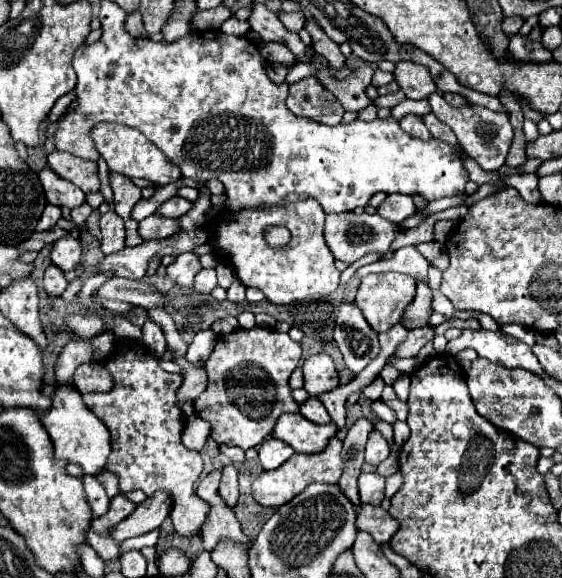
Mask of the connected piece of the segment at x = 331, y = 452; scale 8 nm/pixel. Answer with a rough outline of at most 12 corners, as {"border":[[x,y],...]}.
{"border":[[341,440],[293,454],[253,482],[261,506],[279,508],[311,482],[337,484]]}

